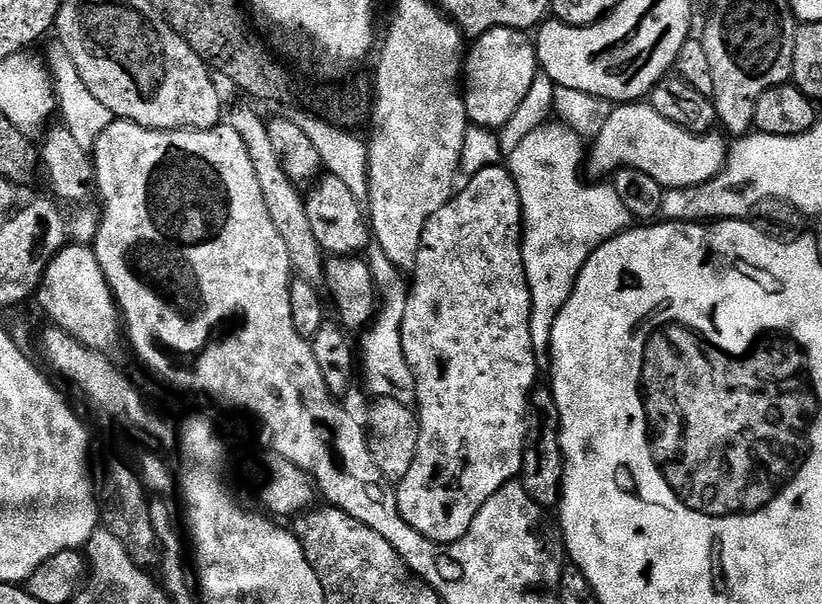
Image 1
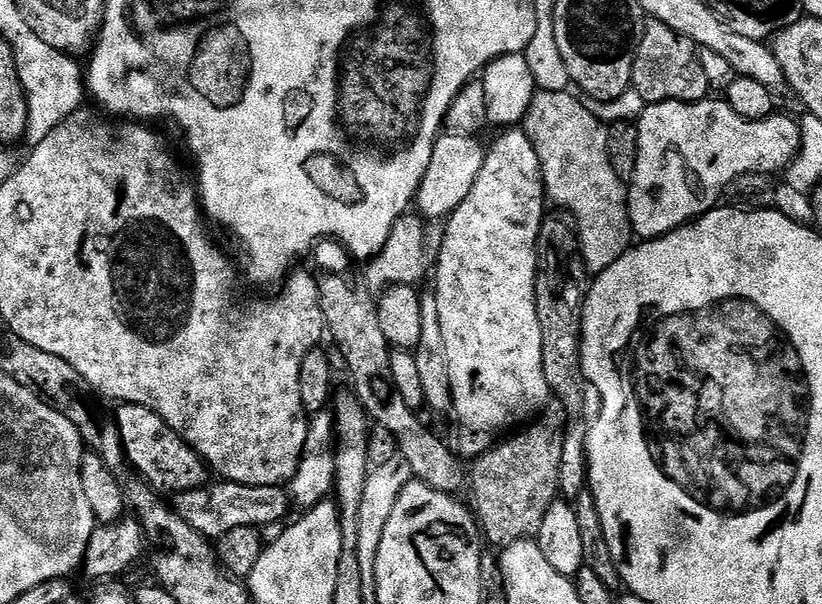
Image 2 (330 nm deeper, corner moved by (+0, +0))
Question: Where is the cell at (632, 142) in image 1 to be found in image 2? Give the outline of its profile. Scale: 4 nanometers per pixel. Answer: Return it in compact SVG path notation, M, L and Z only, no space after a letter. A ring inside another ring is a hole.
M705 98L694 103L682 103L680 100L669 100L666 103L650 104L645 107L641 115L638 117L636 124L638 130L638 162L634 166L634 174L630 183L627 185L628 190L628 220L632 224L633 233L637 237L644 240L655 240L657 236L664 236L668 232L672 232L675 228L681 228L702 216L706 212L711 212L713 208L721 203L724 195L724 187L730 182L734 182L734 178L738 178L738 174L750 174L751 172L762 172L765 174L773 174L785 169L791 163L796 151L800 149L800 125L794 119L775 113L767 116L764 120L747 120L740 115L735 114L733 108L722 98Z

